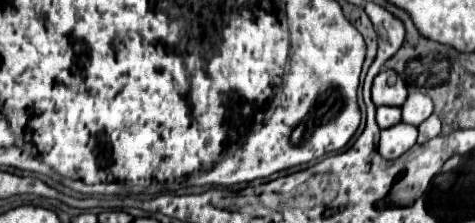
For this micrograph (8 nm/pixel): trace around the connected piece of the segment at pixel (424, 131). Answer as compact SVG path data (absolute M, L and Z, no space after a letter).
M430 115L424 123L418 125L418 131L420 131L418 143L426 143L432 137L438 137L440 135L440 119L438 119L438 115Z

